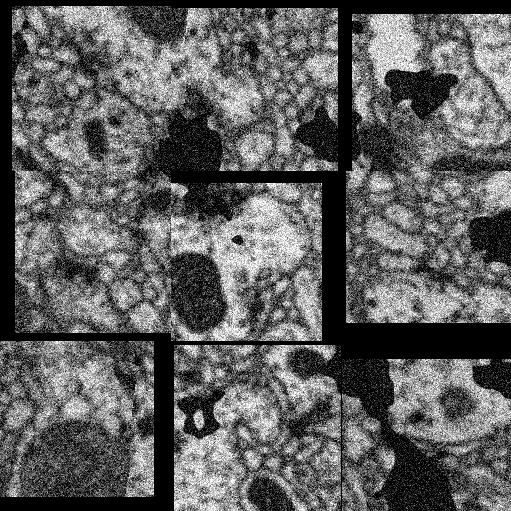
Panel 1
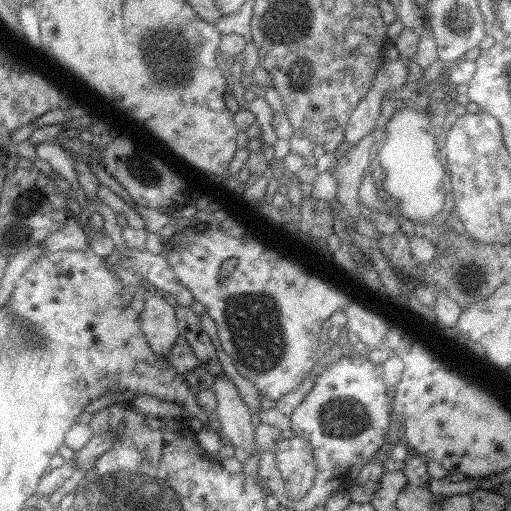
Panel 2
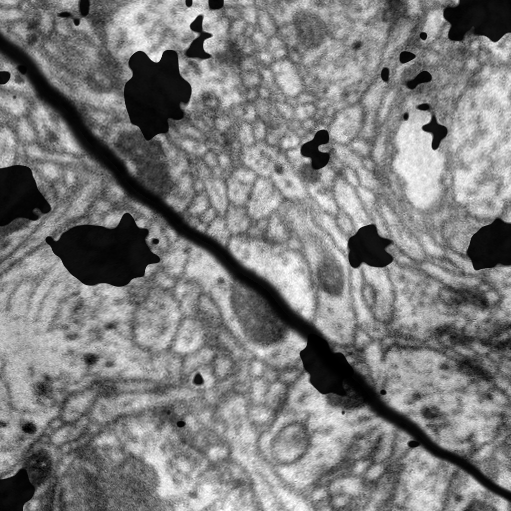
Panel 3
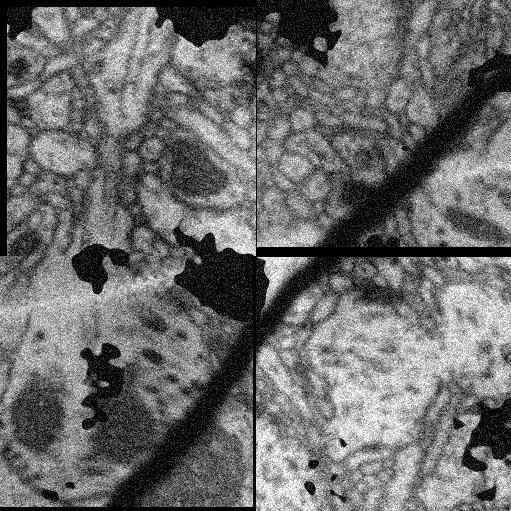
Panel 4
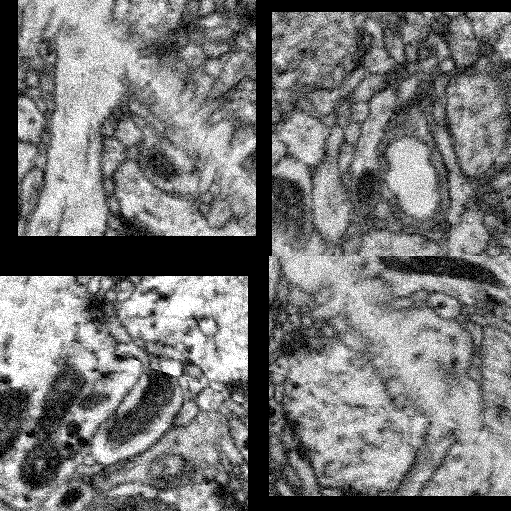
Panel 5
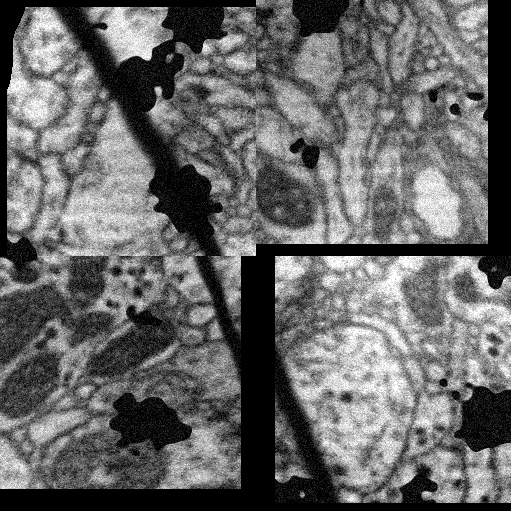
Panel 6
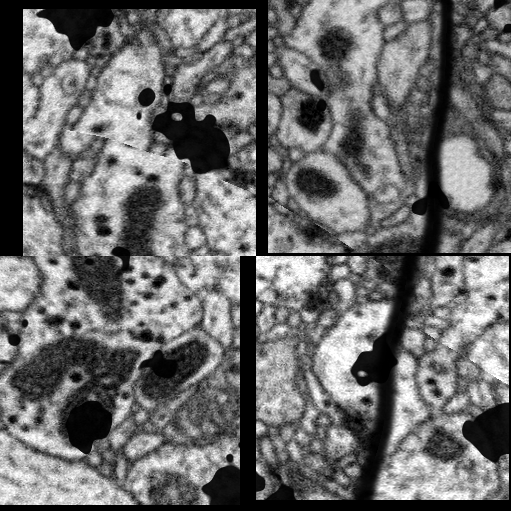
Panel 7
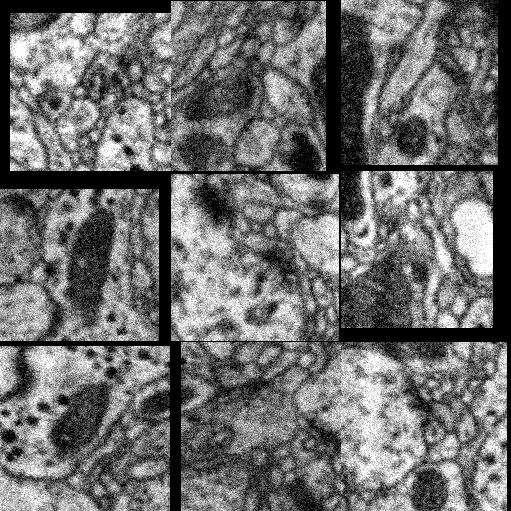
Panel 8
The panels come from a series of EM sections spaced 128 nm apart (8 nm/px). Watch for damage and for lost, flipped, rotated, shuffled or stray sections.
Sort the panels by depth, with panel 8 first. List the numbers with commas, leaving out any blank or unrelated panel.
8, 7, 6, 5, 4, 3, 2, 1

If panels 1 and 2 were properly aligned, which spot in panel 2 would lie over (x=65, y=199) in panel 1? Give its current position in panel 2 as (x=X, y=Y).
(x=99, y=232)

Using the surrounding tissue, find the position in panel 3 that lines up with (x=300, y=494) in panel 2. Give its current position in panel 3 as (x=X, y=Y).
(x=294, y=469)

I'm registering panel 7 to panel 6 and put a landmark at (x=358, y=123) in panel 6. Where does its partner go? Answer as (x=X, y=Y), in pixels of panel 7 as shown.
(x=398, y=87)

